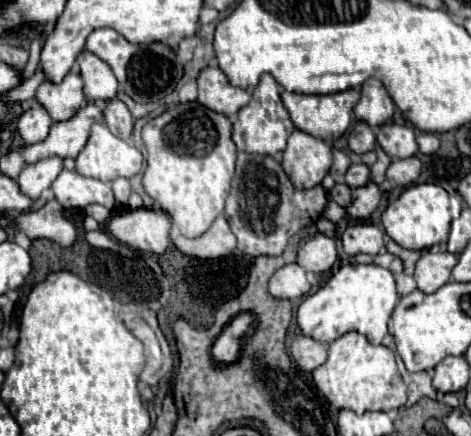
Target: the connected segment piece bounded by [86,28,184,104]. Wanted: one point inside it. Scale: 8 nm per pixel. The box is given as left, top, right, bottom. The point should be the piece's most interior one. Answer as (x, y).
(147, 72)

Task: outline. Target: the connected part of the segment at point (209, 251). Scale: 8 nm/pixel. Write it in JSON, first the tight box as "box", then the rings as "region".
{"box":[174,216,236,260],"region":[[[218,216],[202,236],[192,240],[186,236],[178,236],[174,240],[174,246],[186,256],[212,260],[212,258],[228,256],[236,248],[236,236],[232,234],[226,218]]]}

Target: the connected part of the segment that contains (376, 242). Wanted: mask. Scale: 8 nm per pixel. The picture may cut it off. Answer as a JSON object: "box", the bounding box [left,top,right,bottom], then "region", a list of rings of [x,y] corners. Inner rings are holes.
{"box":[342,224,384,256],"region":[[[354,224],[348,226],[342,234],[342,248],[344,254],[372,254],[376,256],[384,246],[384,234],[374,224]]]}

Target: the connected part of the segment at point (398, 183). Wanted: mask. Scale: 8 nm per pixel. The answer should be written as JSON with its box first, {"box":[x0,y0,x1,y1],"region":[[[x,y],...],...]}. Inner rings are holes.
{"box":[386,158,420,188],"region":[[[404,158],[404,160],[392,160],[392,164],[386,170],[386,180],[392,188],[404,188],[420,176],[420,160],[418,158]]]}

